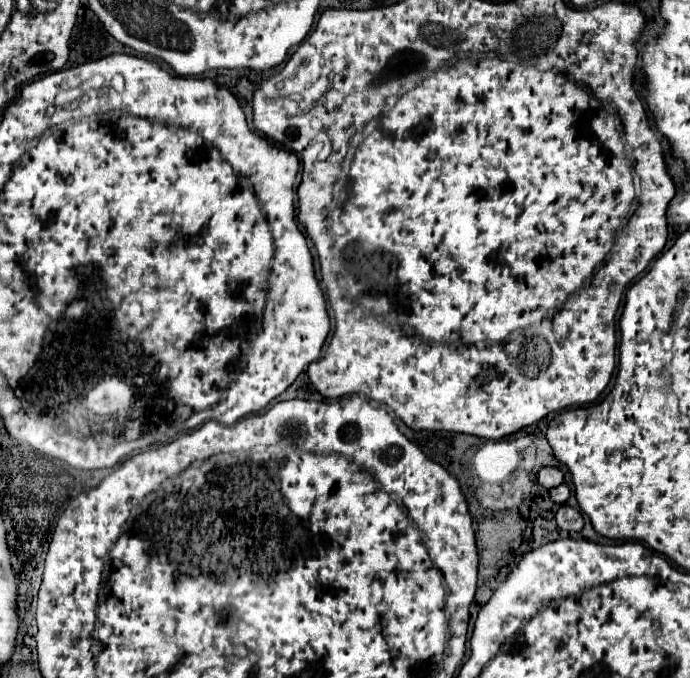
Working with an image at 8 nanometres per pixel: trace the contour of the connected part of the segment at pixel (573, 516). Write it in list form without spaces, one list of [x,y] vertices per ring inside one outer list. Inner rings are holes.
[[[563,504],[563,506],[557,510],[555,520],[557,520],[559,528],[561,528],[561,530],[567,530],[567,532],[579,532],[579,530],[583,528],[583,516],[581,516],[575,508],[571,508],[571,506],[567,506],[567,504]]]

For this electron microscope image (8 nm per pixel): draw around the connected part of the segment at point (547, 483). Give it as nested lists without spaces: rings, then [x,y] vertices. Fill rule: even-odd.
[[[549,466],[541,468],[537,472],[537,482],[541,486],[545,486],[547,490],[551,490],[551,488],[555,488],[555,486],[559,486],[563,482],[563,472],[559,468],[549,468]]]

